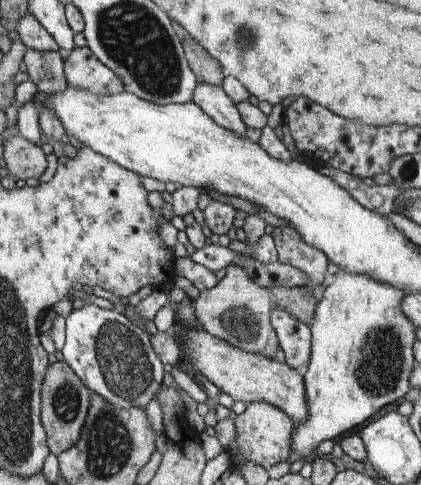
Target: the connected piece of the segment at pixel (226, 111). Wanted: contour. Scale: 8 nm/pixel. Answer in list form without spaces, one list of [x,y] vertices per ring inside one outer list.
[[[200,83],[196,87],[196,95],[192,99],[207,115],[218,124],[245,137],[246,124],[240,115],[239,106],[225,94],[221,86]]]

